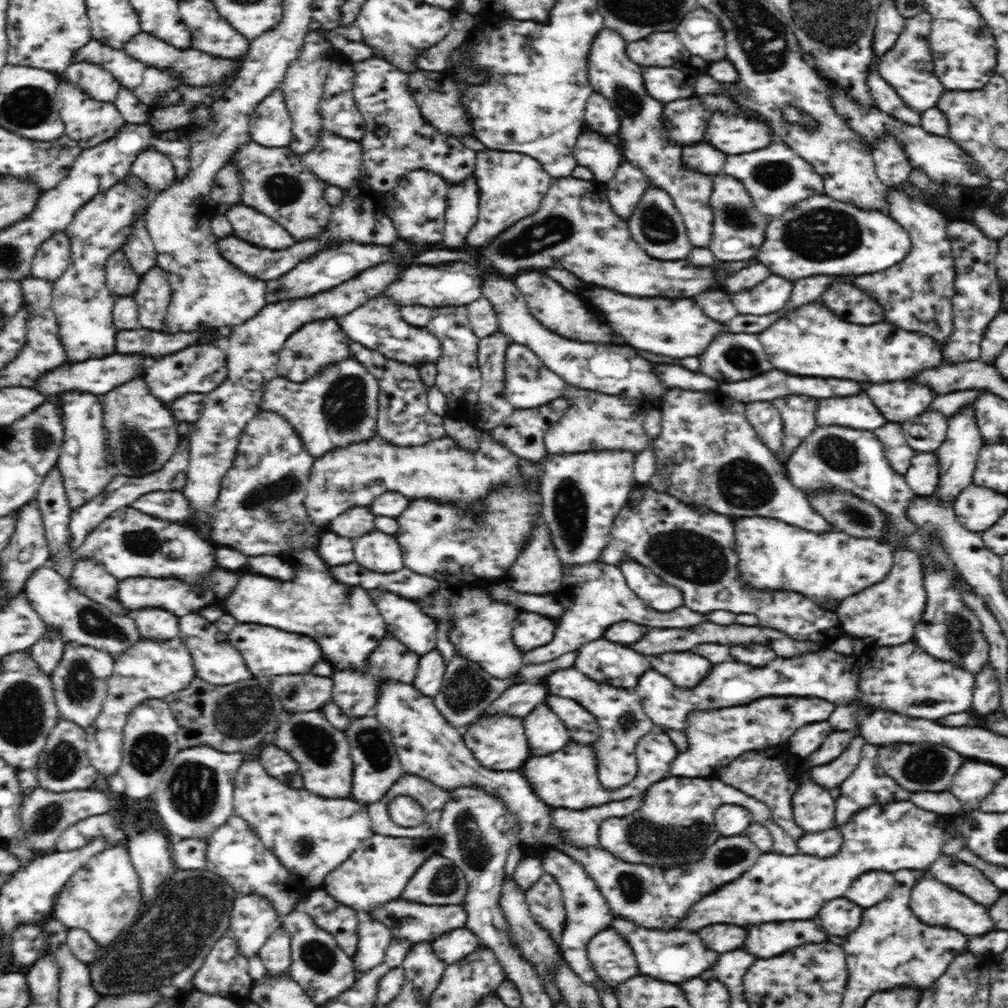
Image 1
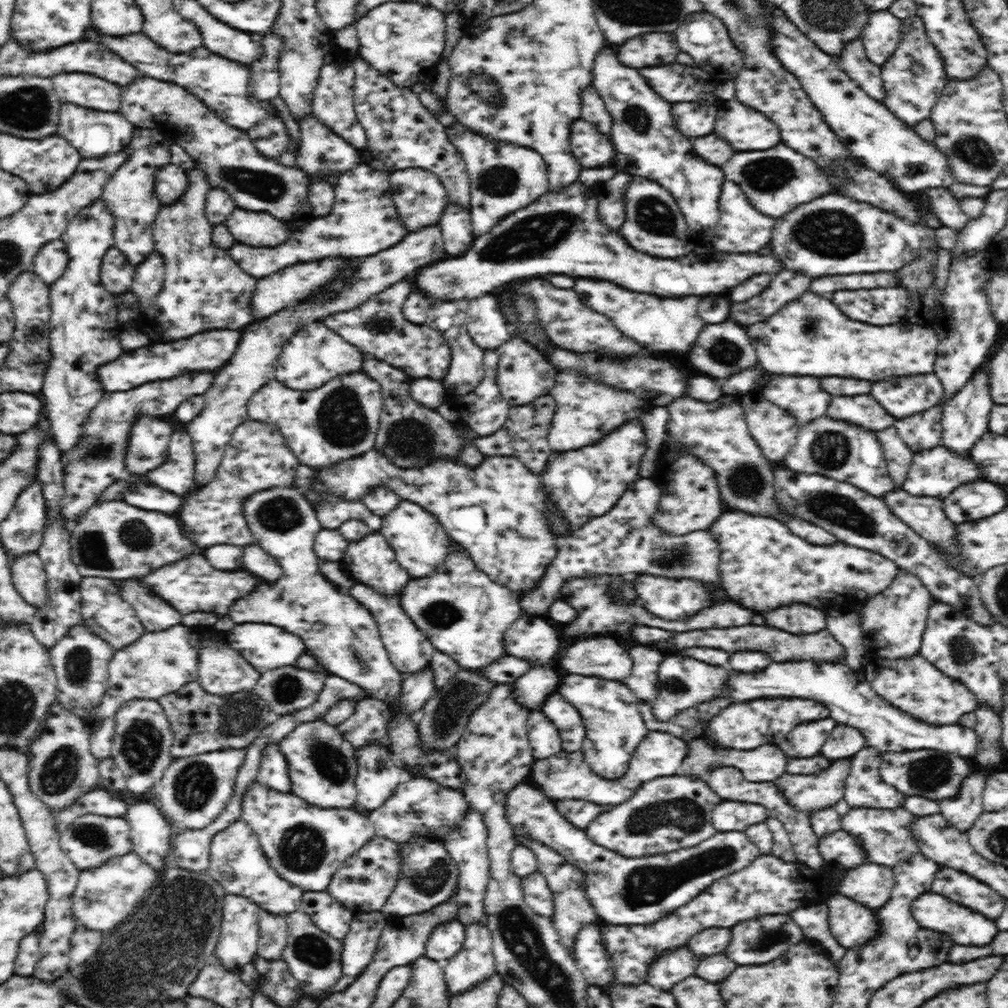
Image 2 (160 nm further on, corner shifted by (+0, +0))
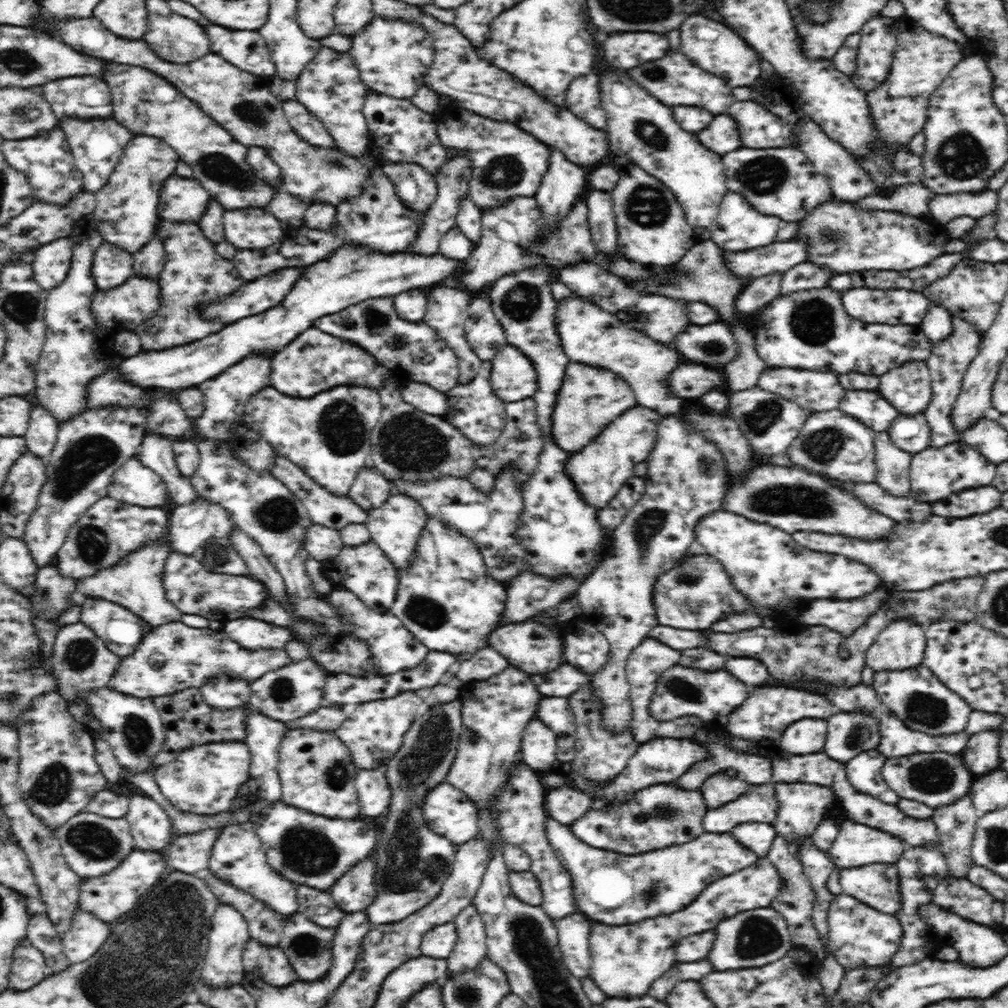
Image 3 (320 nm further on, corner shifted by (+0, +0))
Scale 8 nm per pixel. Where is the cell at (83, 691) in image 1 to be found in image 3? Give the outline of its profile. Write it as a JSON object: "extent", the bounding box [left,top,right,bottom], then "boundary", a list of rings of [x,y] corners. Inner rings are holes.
{"extent":[49,621,121,703],"boundary":[[[80,621],[60,626],[49,660],[56,672],[56,691],[67,703],[80,703],[84,693],[106,687],[114,676],[121,657],[114,654],[90,627]]]}

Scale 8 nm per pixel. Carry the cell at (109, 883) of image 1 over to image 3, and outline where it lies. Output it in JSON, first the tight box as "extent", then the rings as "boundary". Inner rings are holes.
{"extent":[79,848,168,924],"boundary":[[[136,848],[128,855],[114,870],[98,876],[98,878],[84,878],[79,884],[79,909],[98,917],[98,919],[108,923],[114,924],[120,920],[120,916],[124,916],[126,912],[132,911],[132,908],[139,904],[138,900],[142,898],[148,890],[158,883],[166,874],[168,870],[166,861],[158,852],[144,852],[143,850],[136,850]]]}

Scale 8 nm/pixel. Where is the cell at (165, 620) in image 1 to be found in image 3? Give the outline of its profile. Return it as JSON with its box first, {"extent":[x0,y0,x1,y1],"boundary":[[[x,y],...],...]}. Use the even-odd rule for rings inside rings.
{"extent":[75,541,183,627],"boundary":[[[150,541],[140,546],[134,552],[129,552],[120,560],[120,565],[106,571],[100,571],[85,579],[77,579],[75,592],[77,598],[101,598],[114,604],[119,604],[135,613],[151,627],[178,621],[183,612],[166,598],[162,584],[162,572],[167,564],[171,548],[158,541]]]}

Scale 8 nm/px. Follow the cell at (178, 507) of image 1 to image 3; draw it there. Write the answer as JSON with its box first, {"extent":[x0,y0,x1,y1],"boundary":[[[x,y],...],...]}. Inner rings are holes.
{"extent":[107,455,169,507],"boundary":[[[134,455],[112,474],[107,496],[139,507],[159,507],[169,497],[166,485],[159,474]]]}

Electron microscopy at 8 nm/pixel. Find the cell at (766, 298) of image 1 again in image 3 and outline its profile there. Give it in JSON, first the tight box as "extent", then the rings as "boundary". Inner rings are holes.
{"extent":[779,262,833,296],"boundary":[[[803,262],[790,268],[782,276],[782,290],[779,296],[788,296],[794,292],[810,291],[812,288],[828,286],[833,272],[822,265]]]}

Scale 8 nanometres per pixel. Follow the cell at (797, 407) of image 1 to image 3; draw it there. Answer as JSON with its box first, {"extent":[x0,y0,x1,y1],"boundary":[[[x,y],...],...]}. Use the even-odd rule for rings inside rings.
{"extent":[758,368,844,412],"boundary":[[[766,368],[758,386],[782,398],[794,400],[810,412],[834,410],[844,398],[844,388],[836,384],[832,372],[802,372],[798,368]]]}

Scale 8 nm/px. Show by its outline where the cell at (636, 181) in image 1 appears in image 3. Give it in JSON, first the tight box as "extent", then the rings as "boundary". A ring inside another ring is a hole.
{"extent":[585,189,618,256],"boundary":[[[594,189],[585,198],[587,202],[587,219],[589,231],[595,248],[608,256],[616,254],[616,238],[618,238],[618,225],[615,221],[611,201],[611,191]]]}

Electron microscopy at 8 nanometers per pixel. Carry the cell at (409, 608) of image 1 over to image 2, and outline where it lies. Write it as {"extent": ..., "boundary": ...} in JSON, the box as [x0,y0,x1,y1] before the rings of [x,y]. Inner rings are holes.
{"extent":[346,584,435,674],"boundary":[[[362,584],[358,586],[348,587],[346,594],[350,594],[354,600],[358,600],[364,608],[368,608],[370,614],[374,617],[378,630],[381,636],[381,641],[384,643],[387,650],[390,662],[394,668],[402,674],[418,672],[426,666],[429,666],[434,654],[435,648],[427,639],[427,636],[410,620],[410,617],[404,612],[401,607],[401,600],[394,598],[386,598],[383,594],[374,592],[372,588],[366,588]]]}

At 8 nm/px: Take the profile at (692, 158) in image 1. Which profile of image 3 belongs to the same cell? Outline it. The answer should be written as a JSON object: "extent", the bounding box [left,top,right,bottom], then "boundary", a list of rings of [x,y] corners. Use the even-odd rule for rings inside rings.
{"extent":[697,114,742,156],"boundary":[[[726,114],[716,116],[716,120],[712,120],[704,130],[697,132],[697,137],[704,147],[720,156],[742,147],[738,124],[732,116]]]}

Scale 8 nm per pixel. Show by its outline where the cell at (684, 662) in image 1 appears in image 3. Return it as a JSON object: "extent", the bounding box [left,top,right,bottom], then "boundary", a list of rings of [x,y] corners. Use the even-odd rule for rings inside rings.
{"extent":[650,666,748,726],"boundary":[[[674,666],[658,679],[656,690],[650,700],[650,714],[657,721],[673,721],[675,718],[692,714],[704,722],[714,722],[716,726],[726,726],[728,718],[742,702],[748,698],[748,686],[736,680],[730,672],[698,672],[684,666]]]}

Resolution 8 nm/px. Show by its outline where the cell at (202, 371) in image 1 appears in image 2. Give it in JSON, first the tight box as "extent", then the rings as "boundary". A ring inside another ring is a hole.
{"extent":[59,372,215,526],"boundary":[[[192,372],[192,374],[184,374],[180,378],[174,380],[160,380],[160,382],[146,382],[132,388],[128,391],[108,393],[102,396],[102,400],[93,408],[93,411],[88,415],[88,420],[84,424],[84,435],[78,441],[77,447],[71,448],[69,451],[61,453],[61,465],[63,466],[63,483],[65,493],[63,494],[61,505],[59,506],[59,514],[68,522],[66,526],[73,525],[85,512],[96,504],[96,500],[100,498],[100,494],[114,482],[125,480],[131,474],[124,464],[126,452],[128,452],[128,436],[131,434],[131,429],[134,424],[141,418],[142,414],[146,416],[154,416],[154,418],[162,417],[170,414],[177,409],[177,406],[185,401],[189,396],[204,394],[214,380],[215,372]]]}

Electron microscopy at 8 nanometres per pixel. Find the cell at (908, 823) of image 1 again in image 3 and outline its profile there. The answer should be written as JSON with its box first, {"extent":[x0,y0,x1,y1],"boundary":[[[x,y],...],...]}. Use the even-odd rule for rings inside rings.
{"extent":[589,857,781,997],"boundary":[[[764,857],[757,859],[748,868],[712,882],[692,904],[670,916],[646,919],[632,926],[610,926],[592,922],[589,930],[589,976],[607,997],[644,996],[654,980],[676,964],[672,942],[678,942],[680,938],[686,938],[690,934],[712,930],[718,922],[739,912],[770,907],[772,900],[778,896],[780,885],[781,878],[776,867]]]}

